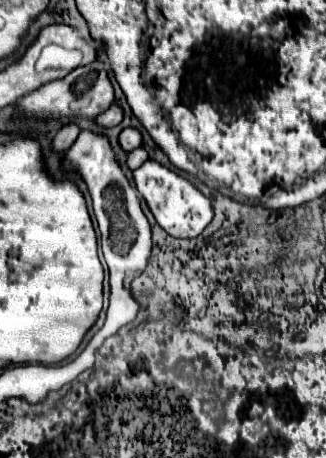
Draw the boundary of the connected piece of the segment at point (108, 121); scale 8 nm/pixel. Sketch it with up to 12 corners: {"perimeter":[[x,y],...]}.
{"perimeter":[[112,104],[94,122],[102,128],[114,128],[122,120],[122,110]]}

